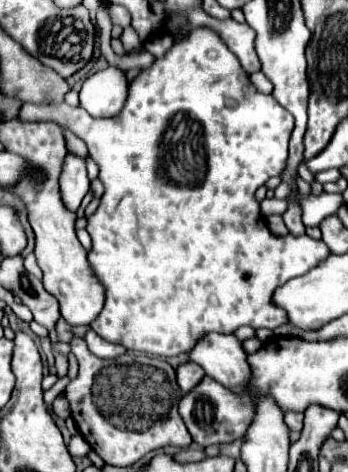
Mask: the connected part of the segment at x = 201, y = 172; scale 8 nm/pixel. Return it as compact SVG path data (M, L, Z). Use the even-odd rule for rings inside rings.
M194 29L185 37L185 41L175 43L163 59L157 59L149 69L143 69L129 83L129 99L117 117L109 117L109 119L89 117L89 113L85 113L85 109L69 107L67 103L59 103L59 105L23 103L23 107L19 111L19 119L21 121L55 121L61 127L71 129L77 137L81 137L87 143L89 155L99 167L99 179L105 187L105 193L101 197L97 211L87 219L87 231L93 239L93 249L87 253L87 261L93 269L93 275L105 287L105 307L99 313L99 317L91 323L91 329L97 335L101 335L103 339L107 339L111 343L119 343L129 351L141 351L147 355L157 355L157 357L173 357L173 355L187 353L189 349L193 349L195 341L201 339L209 331L233 333L241 325L251 325L253 329L259 329L259 327L275 329L275 327L287 323L287 315L283 309L271 305L273 291L279 285L283 285L285 281L289 281L297 275L305 275L315 265L325 261L327 255L331 253L323 241L315 241L309 235L291 235L289 233L285 237L275 237L269 233L265 219L259 213L259 203L255 201L255 191L267 179L280 176L281 171L285 169L287 143L289 143L289 137L293 131L293 115L289 115L271 95L263 95L251 85L249 75L241 69L237 57L223 45L223 41L217 33L210 29ZM185 125L189 125L191 131L181 133L185 129Z

